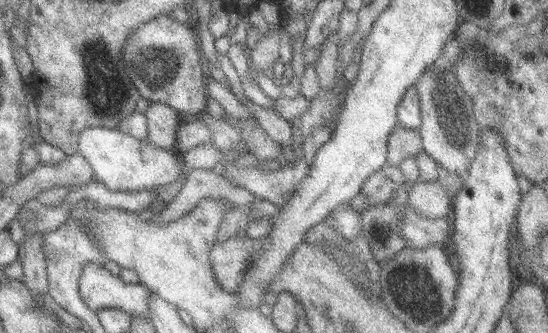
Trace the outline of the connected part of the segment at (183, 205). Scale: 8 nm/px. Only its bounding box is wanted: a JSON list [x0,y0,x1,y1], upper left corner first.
[152,169,257,223]

